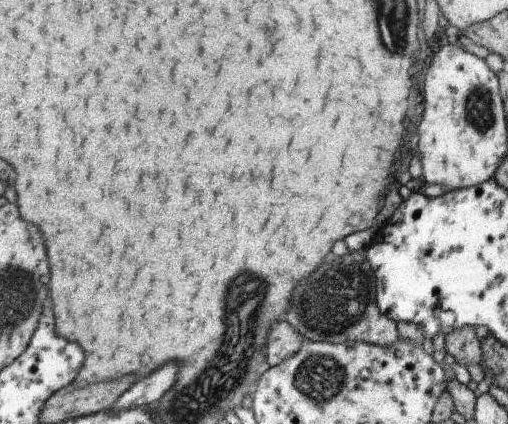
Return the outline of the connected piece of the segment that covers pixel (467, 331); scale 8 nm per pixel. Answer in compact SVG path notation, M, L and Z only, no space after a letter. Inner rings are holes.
M458 328L444 336L446 354L454 358L458 366L480 366L480 340L476 338L474 328Z

